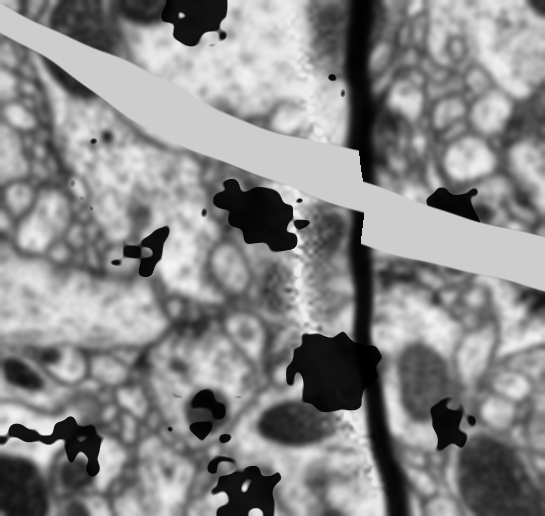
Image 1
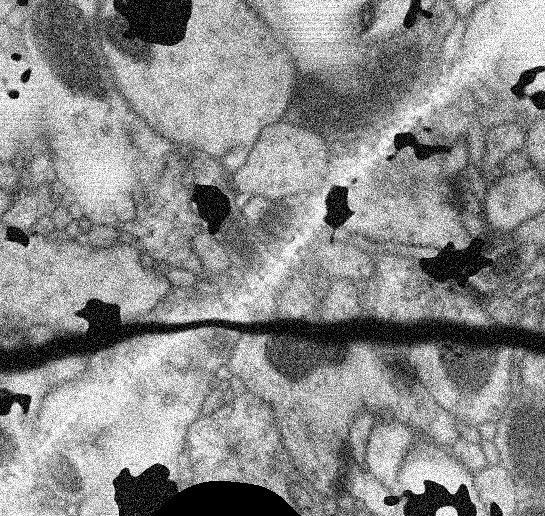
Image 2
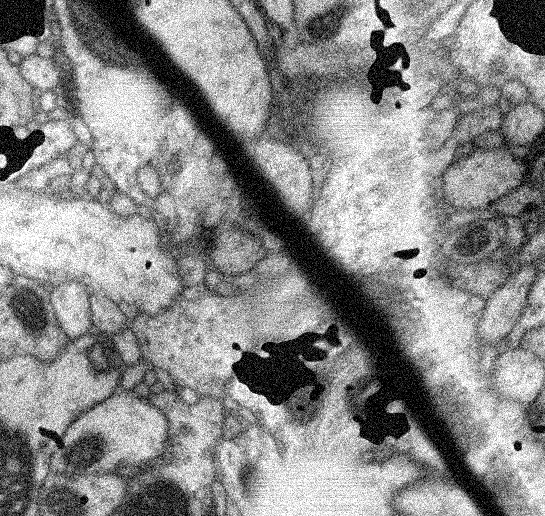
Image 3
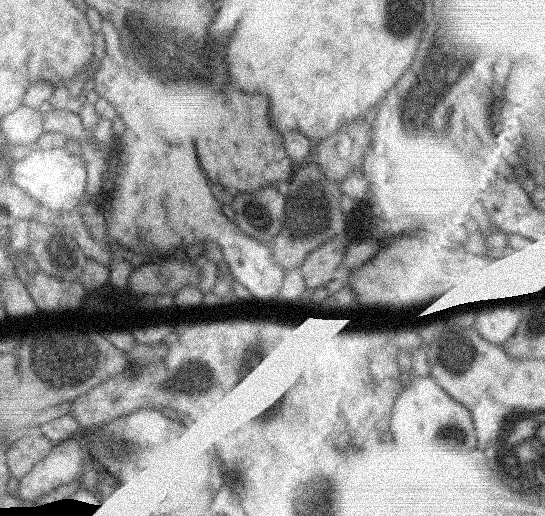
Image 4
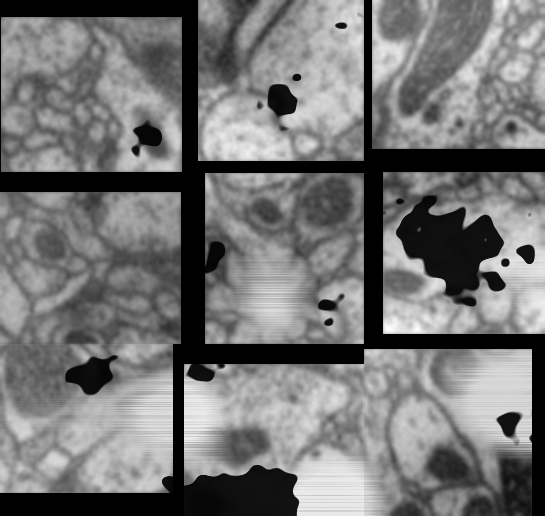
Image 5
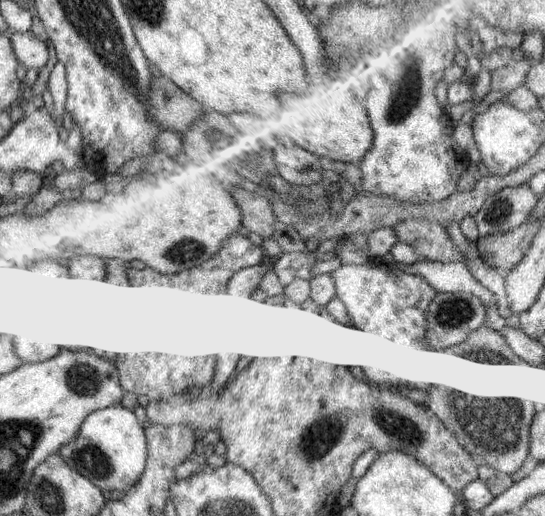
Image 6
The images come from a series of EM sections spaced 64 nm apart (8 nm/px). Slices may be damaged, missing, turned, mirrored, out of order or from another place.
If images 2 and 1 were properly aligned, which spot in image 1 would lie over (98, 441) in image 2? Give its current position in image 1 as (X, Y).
(108, 495)

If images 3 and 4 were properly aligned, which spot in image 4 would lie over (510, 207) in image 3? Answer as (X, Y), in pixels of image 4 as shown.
(24, 211)

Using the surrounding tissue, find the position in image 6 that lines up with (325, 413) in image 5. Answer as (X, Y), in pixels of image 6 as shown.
(223, 435)

